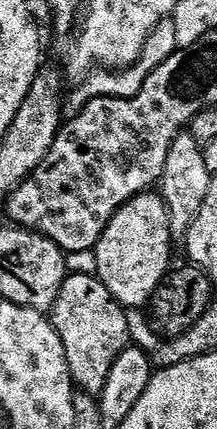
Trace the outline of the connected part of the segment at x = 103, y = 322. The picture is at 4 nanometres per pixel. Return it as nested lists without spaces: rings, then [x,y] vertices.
[[[70,272],[66,276],[63,287],[59,291],[59,299],[55,299],[53,304],[51,320],[59,335],[59,343],[63,343],[63,355],[67,355],[67,367],[73,376],[74,386],[80,392],[89,393],[97,399],[100,398],[103,389],[107,387],[107,377],[111,375],[111,367],[115,367],[115,361],[130,344],[130,314],[113,298],[111,291],[107,291],[107,287],[101,282],[100,277],[92,272],[89,273]]]

